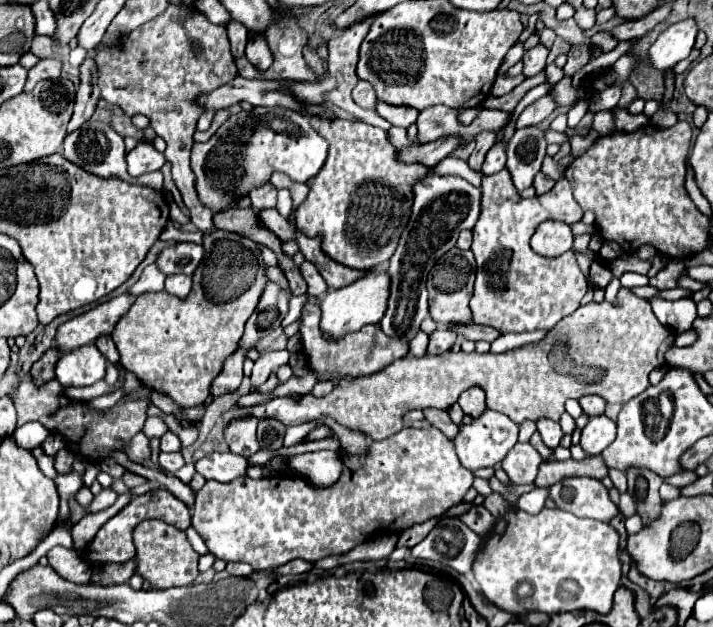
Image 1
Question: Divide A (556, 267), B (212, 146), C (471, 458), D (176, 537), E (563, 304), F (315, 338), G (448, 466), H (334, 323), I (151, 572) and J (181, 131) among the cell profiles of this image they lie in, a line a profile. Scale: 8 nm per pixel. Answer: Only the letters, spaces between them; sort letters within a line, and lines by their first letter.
A E
B
C
D I
F
G
H
J

